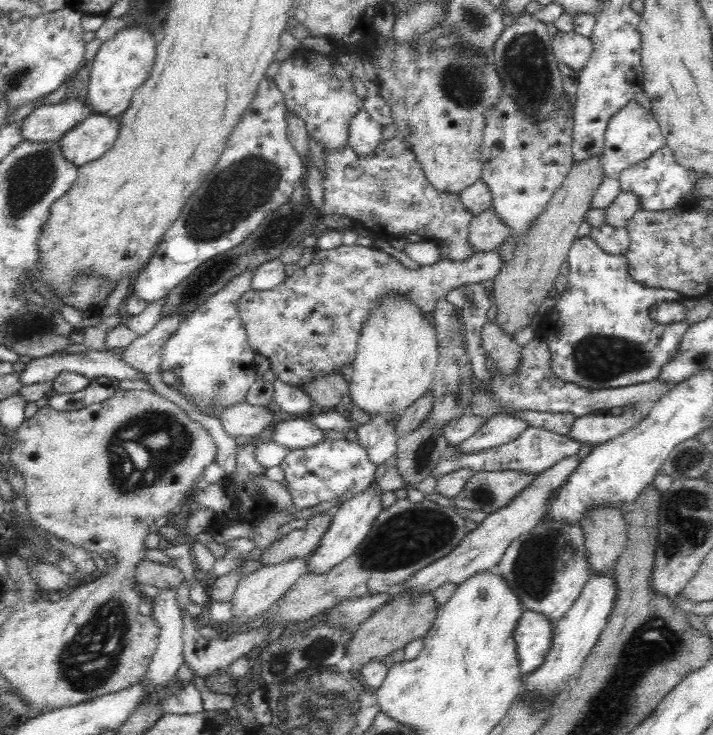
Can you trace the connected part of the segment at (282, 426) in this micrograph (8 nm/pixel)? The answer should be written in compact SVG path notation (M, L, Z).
M299 416L296 420L281 421L272 427L272 431L272 442L290 449L310 448L326 441L325 432L318 428L317 422L313 418L303 416Z

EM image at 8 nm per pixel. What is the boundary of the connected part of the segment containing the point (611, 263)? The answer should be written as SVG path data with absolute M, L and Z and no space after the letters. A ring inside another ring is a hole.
M589 234L572 242L567 257L570 266L567 287L557 303L552 305L554 310L550 312L550 316L558 316L556 320L552 320L555 337L546 340L551 354L551 367L556 376L564 382L571 382L590 391L657 380L664 363L674 356L689 327L677 323L656 323L652 321L648 310L664 300L679 301L680 294L672 290L657 290L638 284L628 272L625 255L602 252Z

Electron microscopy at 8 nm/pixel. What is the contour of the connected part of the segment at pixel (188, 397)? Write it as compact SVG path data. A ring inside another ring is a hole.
M246 270L238 276L234 276L222 290L210 296L182 320L176 332L165 342L163 348L161 368L174 372L178 378L178 384L173 387L177 389L184 400L206 416L218 418L226 408L245 403L246 392L257 377L253 363L256 353L250 348L246 329L237 309L239 298L251 289L252 275L252 270Z

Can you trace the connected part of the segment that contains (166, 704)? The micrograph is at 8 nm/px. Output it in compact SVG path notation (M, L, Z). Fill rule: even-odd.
M193 681L179 689L175 685L173 691L169 689L166 693L162 694L164 699L158 703L164 709L164 714L185 715L203 710L201 694L195 688Z

